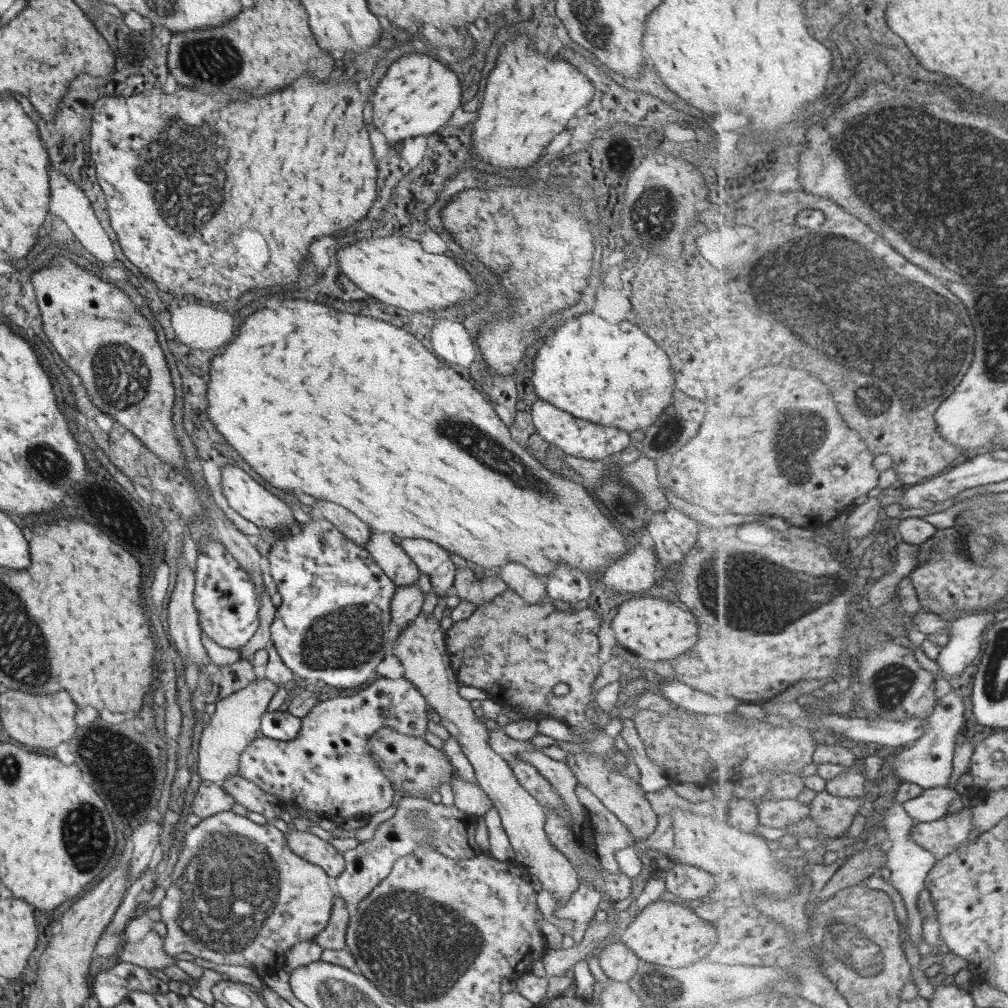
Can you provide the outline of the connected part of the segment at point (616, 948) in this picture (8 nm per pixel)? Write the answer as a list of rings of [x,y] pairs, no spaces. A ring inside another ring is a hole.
[[[621,942],[606,945],[598,955],[601,970],[611,980],[627,983],[638,972],[637,958]]]

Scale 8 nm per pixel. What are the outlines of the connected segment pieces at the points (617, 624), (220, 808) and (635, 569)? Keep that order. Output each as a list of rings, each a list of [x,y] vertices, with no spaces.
[[[641,596],[623,601],[610,622],[617,645],[637,657],[641,662],[670,661],[678,655],[691,651],[697,642],[697,621],[693,613],[681,610],[664,599]]]
[[[202,781],[191,802],[191,812],[201,819],[217,814],[218,812],[229,811],[235,800],[227,796],[220,785],[211,781]]]
[[[635,546],[604,570],[602,583],[615,594],[647,592],[656,579],[656,558],[651,546]]]

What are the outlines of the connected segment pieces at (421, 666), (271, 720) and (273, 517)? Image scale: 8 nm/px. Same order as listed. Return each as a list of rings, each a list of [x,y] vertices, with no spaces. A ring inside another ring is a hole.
[[[420,611],[405,630],[399,631],[391,652],[404,669],[402,678],[413,685],[423,696],[428,707],[441,717],[440,726],[458,742],[461,752],[469,760],[477,786],[489,798],[500,816],[500,825],[514,854],[513,861],[517,862],[524,872],[536,876],[542,888],[553,897],[566,901],[578,885],[575,866],[550,845],[543,830],[546,817],[544,810],[523,787],[519,786],[509,765],[489,747],[485,724],[477,720],[470,702],[459,696],[459,686],[445,650],[444,633],[438,623],[437,616],[423,617]]]
[[[265,712],[259,719],[259,732],[263,737],[277,740],[289,741],[297,737],[301,727],[300,719],[285,712]]]
[[[223,466],[223,470],[220,470],[220,477],[220,494],[225,497],[229,508],[235,510],[245,520],[253,522],[258,528],[267,528],[269,530],[281,530],[281,528],[293,528],[293,526],[297,526],[297,522],[289,506],[269,493],[263,486],[259,486],[241,468],[237,468],[237,466]]]

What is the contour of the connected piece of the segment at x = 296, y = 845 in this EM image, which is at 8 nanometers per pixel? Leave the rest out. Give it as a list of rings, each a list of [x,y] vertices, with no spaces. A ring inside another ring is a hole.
[[[287,830],[286,843],[294,855],[322,868],[327,876],[339,876],[345,863],[342,853],[330,843],[307,831]]]

